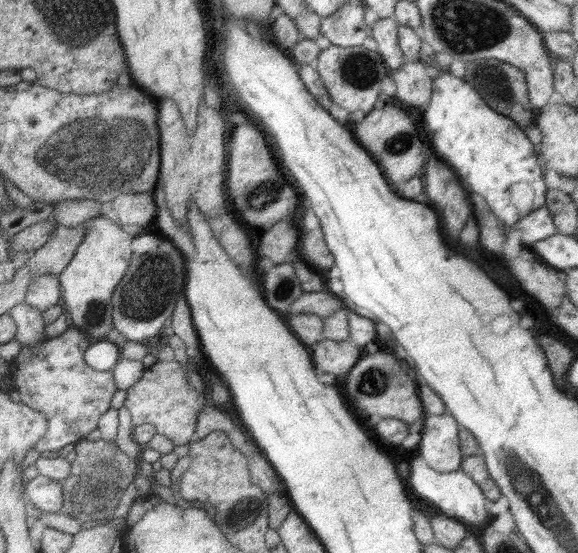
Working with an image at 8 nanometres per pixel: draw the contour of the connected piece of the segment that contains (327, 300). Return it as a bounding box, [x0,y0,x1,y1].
[289,292,345,320]

